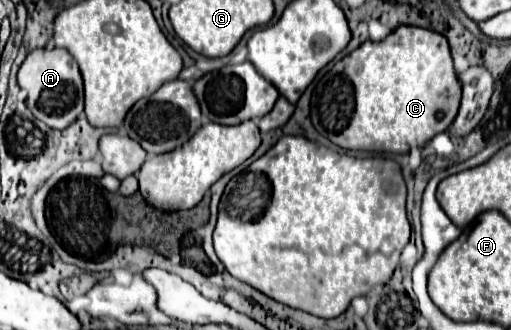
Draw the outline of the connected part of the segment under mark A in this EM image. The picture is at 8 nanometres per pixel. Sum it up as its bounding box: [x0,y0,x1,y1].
[16,48,84,128]

